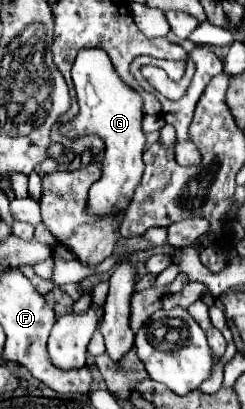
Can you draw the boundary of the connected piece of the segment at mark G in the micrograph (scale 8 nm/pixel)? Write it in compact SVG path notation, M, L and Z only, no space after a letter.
M100 47L78 51L72 65L72 81L80 109L74 119L60 127L60 133L66 139L78 139L82 135L94 133L106 145L102 159L102 179L96 181L90 189L88 211L94 217L108 215L110 211L126 211L130 205L130 195L134 195L144 171L142 153L146 147L146 135L142 131L142 97L128 83L124 83L120 75L116 75L108 53Z

